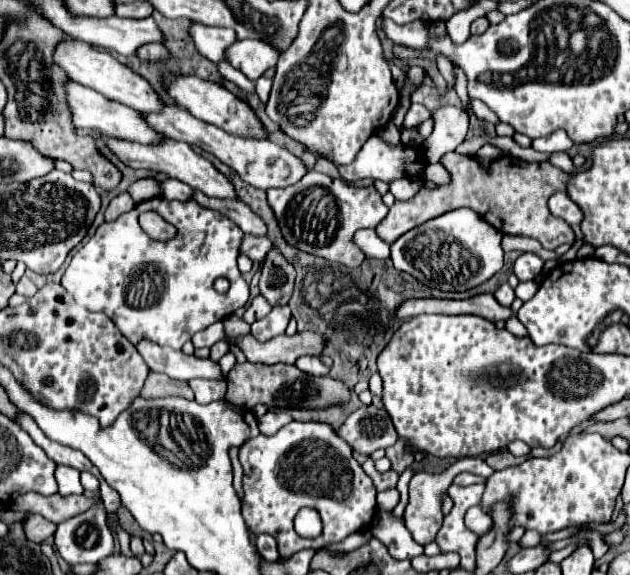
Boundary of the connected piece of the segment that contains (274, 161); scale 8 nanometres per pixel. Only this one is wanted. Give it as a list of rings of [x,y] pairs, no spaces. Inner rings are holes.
[[[165,104],[161,114],[145,114],[145,118],[155,130],[165,134],[167,138],[189,142],[191,146],[199,146],[201,150],[217,156],[223,164],[231,166],[241,176],[241,180],[245,180],[247,184],[251,184],[255,188],[263,188],[263,190],[287,188],[287,186],[293,186],[297,180],[301,180],[307,174],[307,166],[301,158],[297,158],[295,154],[291,154],[285,148],[279,148],[271,140],[253,140],[253,138],[241,138],[241,136],[227,134],[225,130],[221,130],[213,124],[193,118],[181,106]]]

